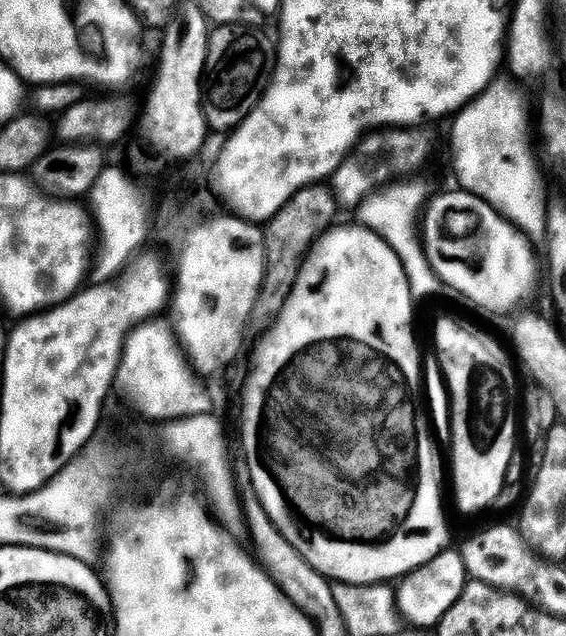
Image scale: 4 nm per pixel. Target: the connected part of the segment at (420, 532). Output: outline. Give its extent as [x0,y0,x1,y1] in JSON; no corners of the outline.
[239,223,451,585]

